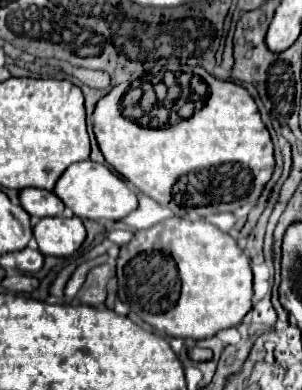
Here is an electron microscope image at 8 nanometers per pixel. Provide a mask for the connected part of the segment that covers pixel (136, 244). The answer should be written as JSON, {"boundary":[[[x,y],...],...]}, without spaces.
{"boundary":[[[170,218],[170,222],[160,222],[160,226],[156,224],[152,228],[138,230],[118,252],[116,278],[118,298],[126,302],[130,310],[136,312],[146,324],[170,338],[212,338],[224,328],[238,326],[252,308],[252,268],[248,256],[230,236],[206,220],[190,222],[182,218]]]}

